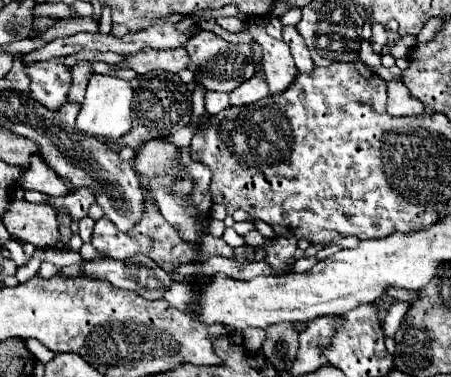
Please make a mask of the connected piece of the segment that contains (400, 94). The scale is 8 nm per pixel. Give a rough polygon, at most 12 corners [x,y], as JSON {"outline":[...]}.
{"outline":[[401,82],[387,84],[391,116],[421,116],[417,98]]}

